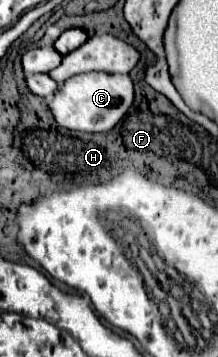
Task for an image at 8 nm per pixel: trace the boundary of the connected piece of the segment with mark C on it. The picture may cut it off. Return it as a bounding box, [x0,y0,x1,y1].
[47,73,133,133]

